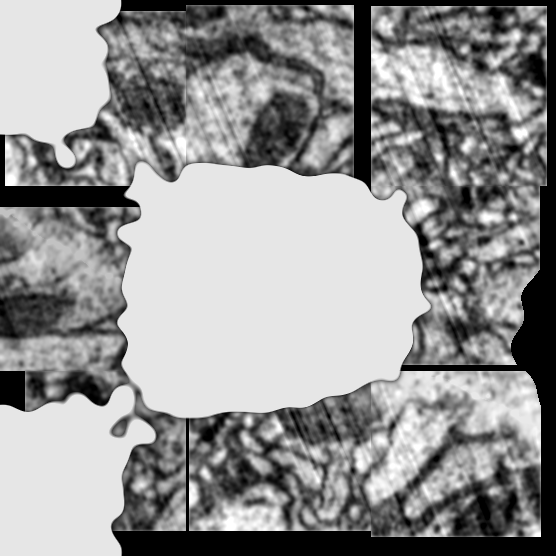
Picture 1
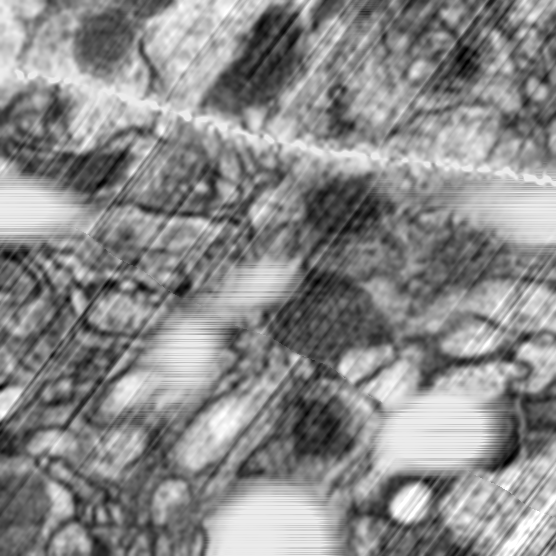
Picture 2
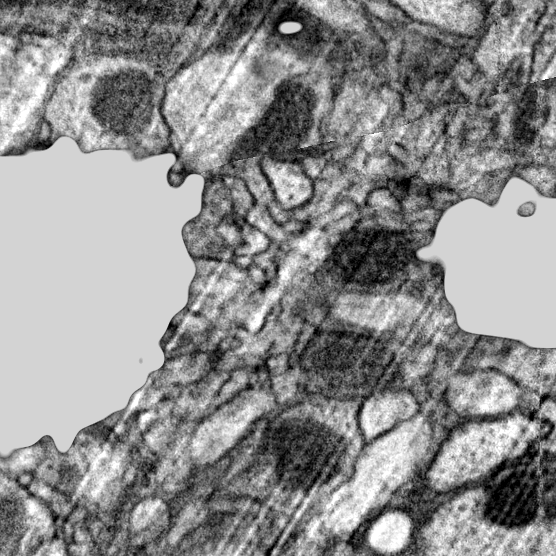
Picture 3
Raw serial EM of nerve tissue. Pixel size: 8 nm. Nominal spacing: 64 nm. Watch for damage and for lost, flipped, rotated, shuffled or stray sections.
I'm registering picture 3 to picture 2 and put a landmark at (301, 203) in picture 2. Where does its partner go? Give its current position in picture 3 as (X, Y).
(329, 253)

